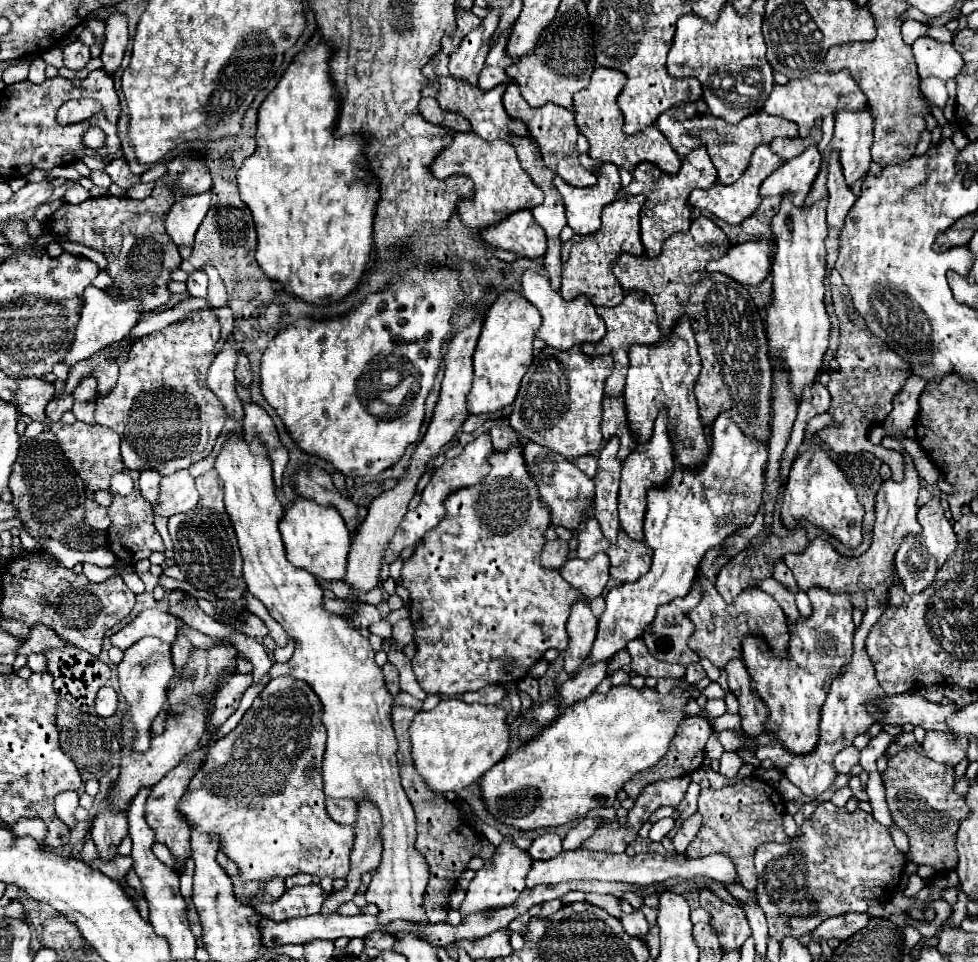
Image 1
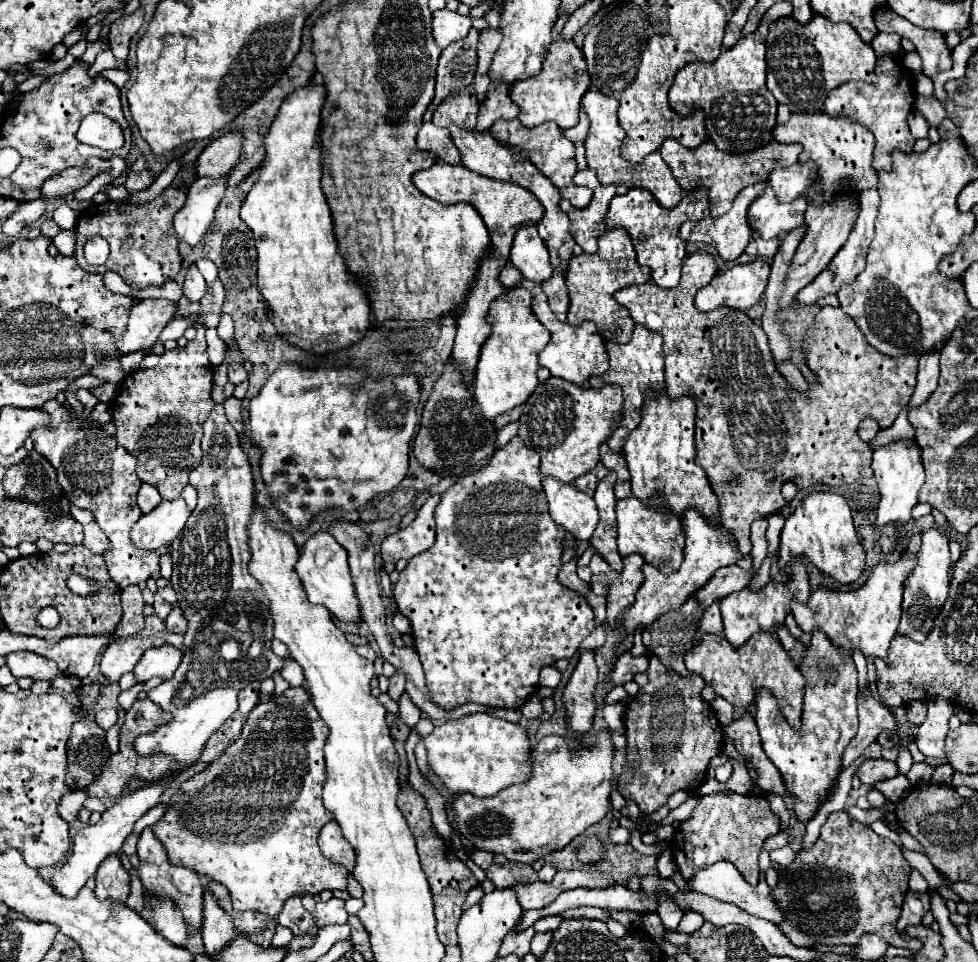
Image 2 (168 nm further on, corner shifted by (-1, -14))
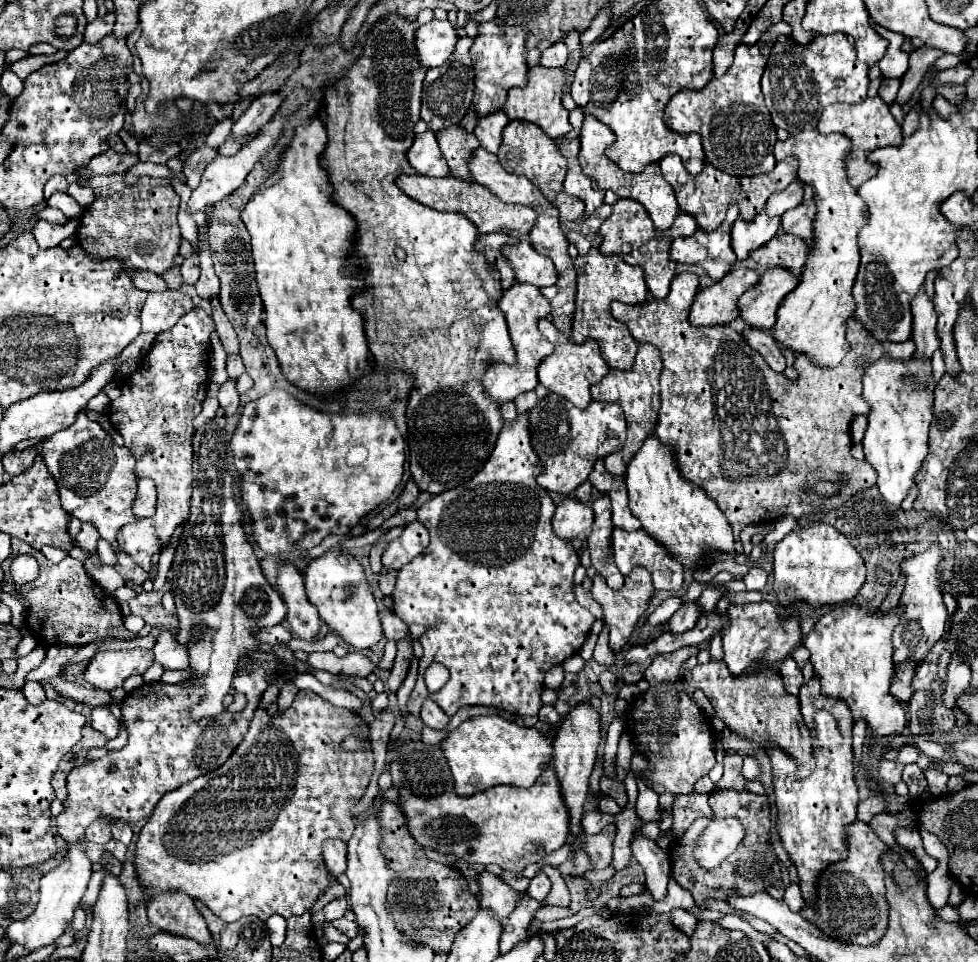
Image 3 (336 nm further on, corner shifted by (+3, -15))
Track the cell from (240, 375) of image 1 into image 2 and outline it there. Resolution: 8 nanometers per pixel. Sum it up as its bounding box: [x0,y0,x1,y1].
[229,362,249,384]

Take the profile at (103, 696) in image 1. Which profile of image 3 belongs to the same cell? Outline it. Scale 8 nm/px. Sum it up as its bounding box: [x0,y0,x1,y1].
[91,707,121,739]

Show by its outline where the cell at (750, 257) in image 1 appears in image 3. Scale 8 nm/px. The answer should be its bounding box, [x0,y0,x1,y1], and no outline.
[689,269,759,327]

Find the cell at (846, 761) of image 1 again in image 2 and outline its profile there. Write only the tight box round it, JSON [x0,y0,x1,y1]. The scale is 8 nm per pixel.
[857,760,897,786]

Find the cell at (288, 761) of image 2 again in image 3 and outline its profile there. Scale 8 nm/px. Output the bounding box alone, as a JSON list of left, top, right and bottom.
[135,689,375,923]

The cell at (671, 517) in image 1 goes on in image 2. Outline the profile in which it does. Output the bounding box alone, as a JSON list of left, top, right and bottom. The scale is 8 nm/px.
[623,508,751,636]

